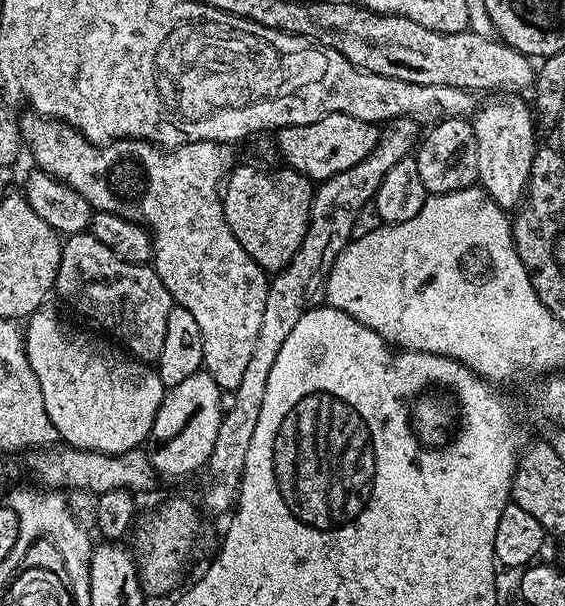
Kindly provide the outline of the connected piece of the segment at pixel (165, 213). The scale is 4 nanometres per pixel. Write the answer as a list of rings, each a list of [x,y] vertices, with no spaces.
[[[34,113],[22,116],[21,130],[26,150],[31,150],[35,158],[36,168],[77,189],[77,193],[81,193],[95,211],[117,213],[151,232],[155,272],[161,277],[165,289],[169,289],[172,300],[189,309],[201,329],[203,367],[217,381],[220,392],[234,393],[237,385],[241,385],[241,377],[249,366],[257,333],[261,329],[269,275],[245,251],[226,223],[221,188],[237,163],[231,152],[232,144],[197,141],[164,149],[146,139],[116,139],[113,143],[100,145],[90,143],[68,123]]]

